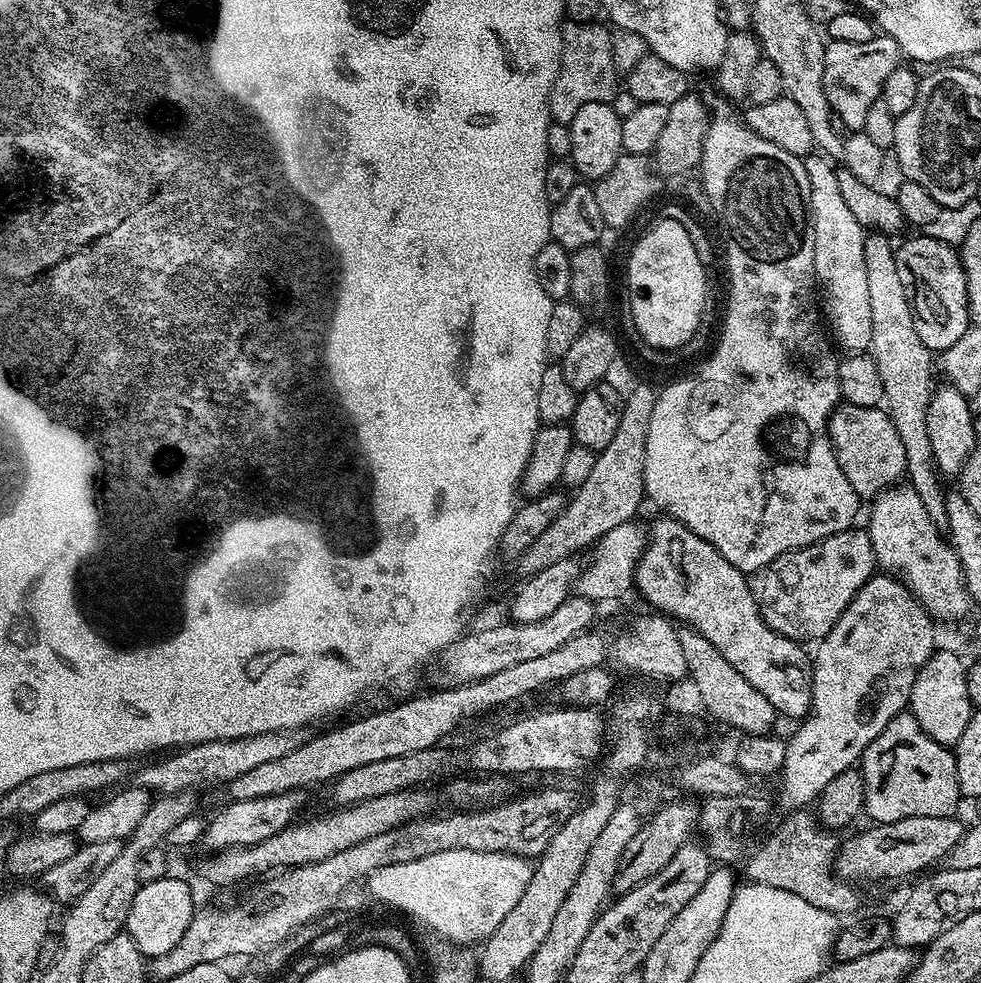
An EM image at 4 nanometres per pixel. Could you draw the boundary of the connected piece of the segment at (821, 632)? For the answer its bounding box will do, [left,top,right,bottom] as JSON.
[750,526,877,642]

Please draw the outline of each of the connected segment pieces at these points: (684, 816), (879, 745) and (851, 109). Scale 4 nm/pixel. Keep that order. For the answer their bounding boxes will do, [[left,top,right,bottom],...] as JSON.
[[612,799,700,893],[858,711,961,824],[824,35,902,129]]

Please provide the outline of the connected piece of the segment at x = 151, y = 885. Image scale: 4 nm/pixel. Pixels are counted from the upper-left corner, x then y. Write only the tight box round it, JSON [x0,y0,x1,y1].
[126,874,192,956]

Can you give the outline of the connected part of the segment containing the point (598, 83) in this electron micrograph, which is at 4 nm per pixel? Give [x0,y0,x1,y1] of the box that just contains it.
[548,22,616,125]

